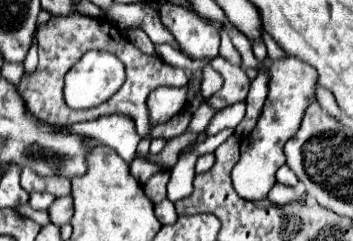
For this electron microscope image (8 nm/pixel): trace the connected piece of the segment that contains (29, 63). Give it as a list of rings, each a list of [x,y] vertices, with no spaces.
[[[35,33],[32,37],[32,50],[28,52],[28,56],[26,56],[26,60],[24,60],[24,72],[34,72],[34,68],[37,67],[38,64],[38,49],[37,49],[37,40],[35,37]]]

